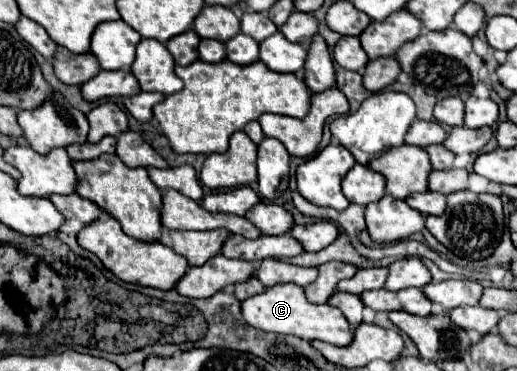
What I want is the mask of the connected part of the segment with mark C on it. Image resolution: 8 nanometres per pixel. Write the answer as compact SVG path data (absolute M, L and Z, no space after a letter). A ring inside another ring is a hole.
M276 284L272 288L266 288L264 294L244 300L242 314L244 314L244 320L258 330L274 332L274 334L292 334L308 342L324 340L334 346L350 346L354 336L352 326L348 324L346 316L338 308L332 308L330 304L308 302L304 296L304 288L296 284Z

